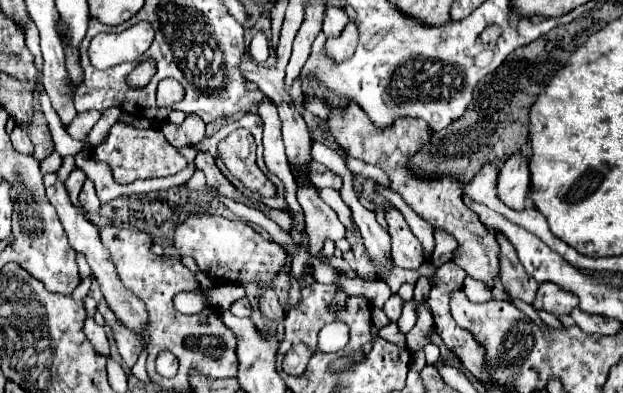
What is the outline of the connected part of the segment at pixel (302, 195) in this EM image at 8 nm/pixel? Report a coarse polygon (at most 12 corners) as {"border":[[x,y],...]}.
{"border":[[298,178],[310,260],[300,286],[312,286],[312,266],[326,240],[344,238],[344,224],[320,200],[308,178]]}

